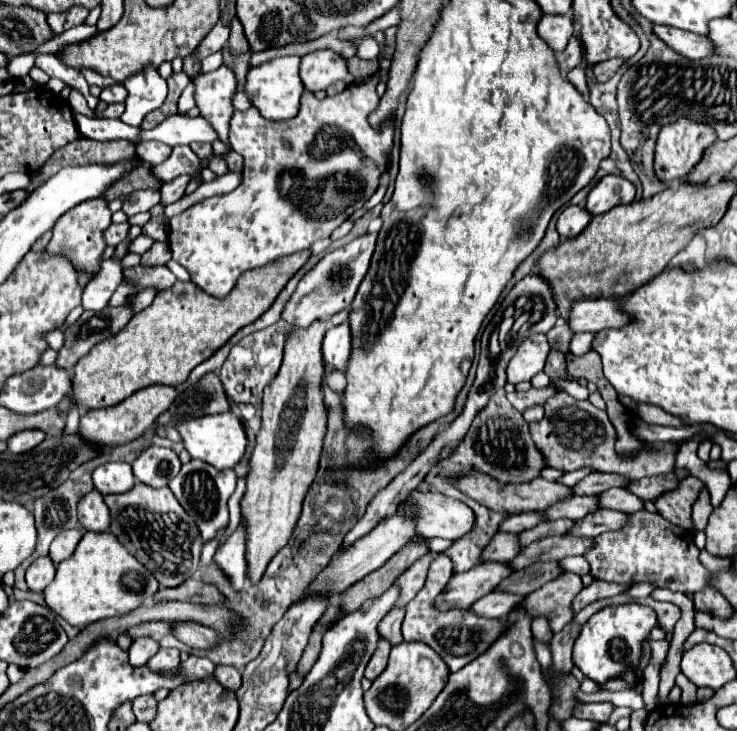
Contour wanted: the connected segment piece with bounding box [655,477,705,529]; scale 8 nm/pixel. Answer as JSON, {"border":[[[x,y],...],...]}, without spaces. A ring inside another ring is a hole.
{"border":[[[687,477],[685,481],[681,481],[681,485],[675,491],[663,493],[661,497],[657,497],[655,507],[673,525],[677,525],[681,529],[691,529],[693,527],[691,507],[697,501],[703,487],[705,485],[699,479]]]}

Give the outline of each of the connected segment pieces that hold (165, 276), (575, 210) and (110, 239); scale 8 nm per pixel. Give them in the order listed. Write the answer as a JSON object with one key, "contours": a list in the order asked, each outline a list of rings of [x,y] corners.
{"contours":[[[[165,265],[147,267],[147,269],[145,267],[133,267],[133,269],[127,269],[123,273],[125,273],[125,277],[137,281],[139,291],[143,291],[149,285],[157,287],[157,291],[165,291],[165,289],[169,289],[177,281],[175,275]]],[[[569,205],[567,209],[563,209],[563,213],[557,219],[557,231],[561,239],[571,239],[571,237],[577,237],[587,227],[589,221],[591,221],[591,215],[587,213],[587,209]]],[[[129,223],[109,225],[109,229],[105,229],[105,243],[111,247],[117,247],[127,237],[127,231],[129,231]]]]}

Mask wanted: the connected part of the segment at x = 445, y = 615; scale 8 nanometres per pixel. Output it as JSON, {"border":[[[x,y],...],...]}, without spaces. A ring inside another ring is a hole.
{"border":[[[439,555],[429,569],[429,577],[425,587],[417,593],[417,597],[407,605],[407,615],[403,621],[403,639],[405,641],[423,641],[431,645],[447,663],[451,671],[457,671],[471,663],[475,657],[485,653],[497,637],[501,637],[507,629],[507,615],[505,617],[477,617],[471,609],[449,609],[449,611],[439,611],[433,601],[437,595],[441,595],[453,575],[453,561],[447,555]]]}

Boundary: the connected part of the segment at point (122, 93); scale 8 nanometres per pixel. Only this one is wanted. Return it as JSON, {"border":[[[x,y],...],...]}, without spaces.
{"border":[[[117,83],[117,85],[113,85],[113,87],[105,87],[105,89],[101,91],[99,99],[105,101],[105,103],[123,103],[123,101],[127,99],[127,89],[125,89],[121,83]]]}

